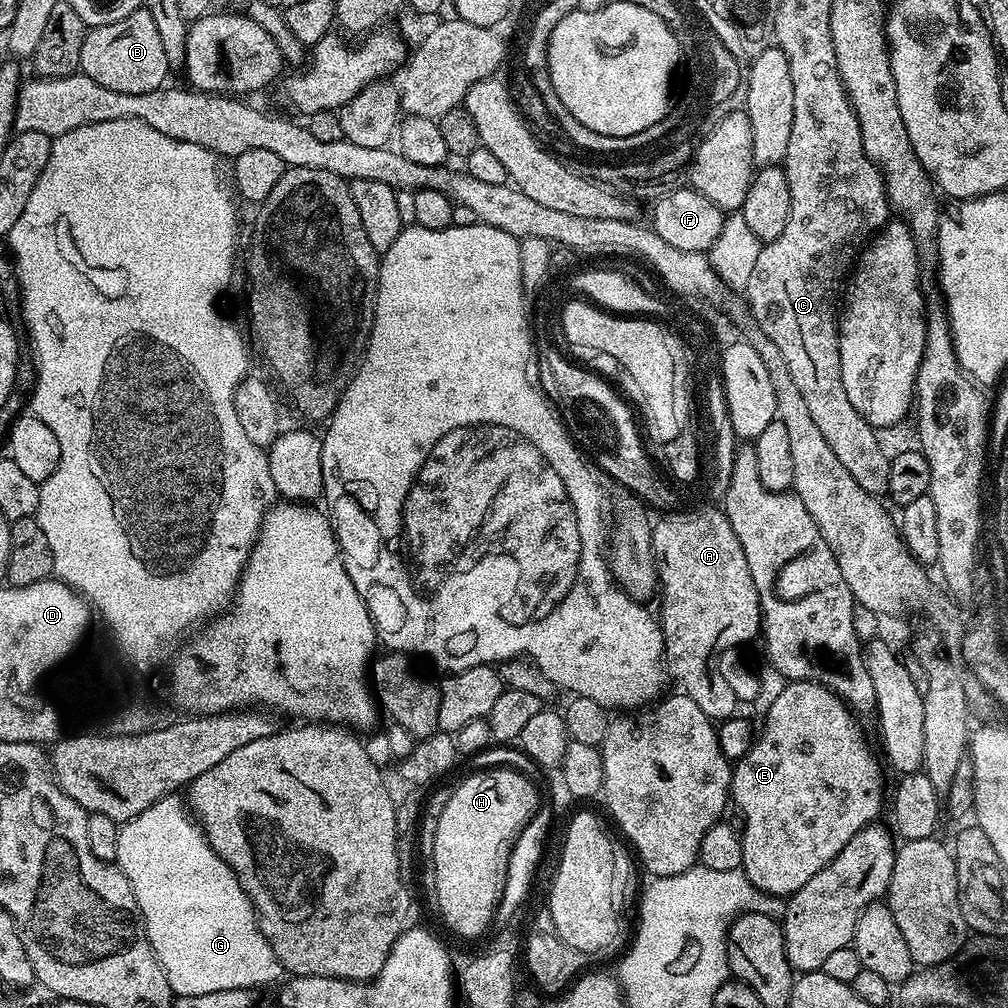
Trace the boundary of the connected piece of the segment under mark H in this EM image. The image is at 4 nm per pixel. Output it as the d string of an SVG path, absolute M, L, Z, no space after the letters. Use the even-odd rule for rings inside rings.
M497 768L495 770L476 770L461 782L457 788L453 787L450 791L450 802L446 802L446 810L438 818L438 830L434 834L434 846L430 863L432 863L432 872L436 875L436 904L440 907L440 916L457 932L460 936L480 936L488 928L488 923L493 923L496 915L496 908L499 906L503 894L503 887L506 886L507 864L510 862L511 851L514 850L516 841L522 830L525 830L530 821L535 818L537 809L540 808L542 800L536 797L538 791L537 785L531 784L526 778L522 778L517 772L509 772L507 768Z

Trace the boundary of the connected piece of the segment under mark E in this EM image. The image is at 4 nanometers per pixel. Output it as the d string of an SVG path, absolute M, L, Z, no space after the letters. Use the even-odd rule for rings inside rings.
M794 680L785 683L779 697L774 702L770 702L770 706L763 715L764 725L761 728L759 725L758 735L753 739L750 750L742 759L735 761L732 770L730 804L733 809L736 807L740 811L740 820L744 823L744 828L742 827L740 832L740 841L742 842L740 868L746 874L746 878L759 892L763 892L766 896L787 898L798 890L802 890L802 886L806 886L806 882L810 882L810 878L814 878L814 874L818 874L818 870L830 866L830 862L834 862L834 858L838 858L838 854L842 854L842 848L846 846L846 842L850 842L858 834L858 830L862 830L866 825L873 823L879 817L876 815L883 808L885 811L886 788L884 792L884 776L880 773L881 761L878 756L878 761L876 761L875 754L868 749L868 744L864 741L859 726L856 725L857 717L852 709L826 686L822 686L813 680Z

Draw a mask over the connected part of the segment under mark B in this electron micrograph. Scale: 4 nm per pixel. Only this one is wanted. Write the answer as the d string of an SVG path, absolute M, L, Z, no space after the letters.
M141 6L126 14L126 18L118 18L118 22L89 27L82 42L80 72L94 78L98 86L107 86L121 94L146 94L165 87L164 79L170 75L170 69L150 10Z

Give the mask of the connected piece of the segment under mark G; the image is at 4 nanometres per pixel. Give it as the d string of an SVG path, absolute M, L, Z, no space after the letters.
M179 795L163 796L123 825L118 834L115 863L124 871L148 931L154 954L176 996L210 994L214 990L259 989L259 984L279 981L282 969L270 942L260 933L256 912L238 878L224 859L208 845L200 825L190 815Z

